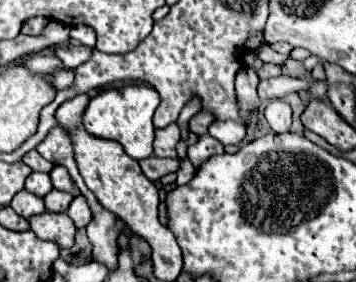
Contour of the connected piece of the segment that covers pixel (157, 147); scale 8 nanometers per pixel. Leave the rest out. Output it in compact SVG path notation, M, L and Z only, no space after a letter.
M173 122L165 128L157 128L155 132L155 144L153 144L153 154L155 156L165 156L165 158L179 158L175 146L179 144L179 126Z

